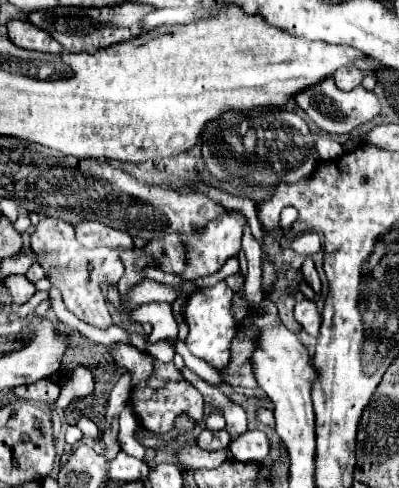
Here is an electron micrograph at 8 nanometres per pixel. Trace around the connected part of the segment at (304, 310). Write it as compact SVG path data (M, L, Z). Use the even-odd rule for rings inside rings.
M301 299L299 303L295 303L295 319L303 325L303 329L317 337L319 335L319 325L321 325L321 315L315 307L315 301L311 299Z

